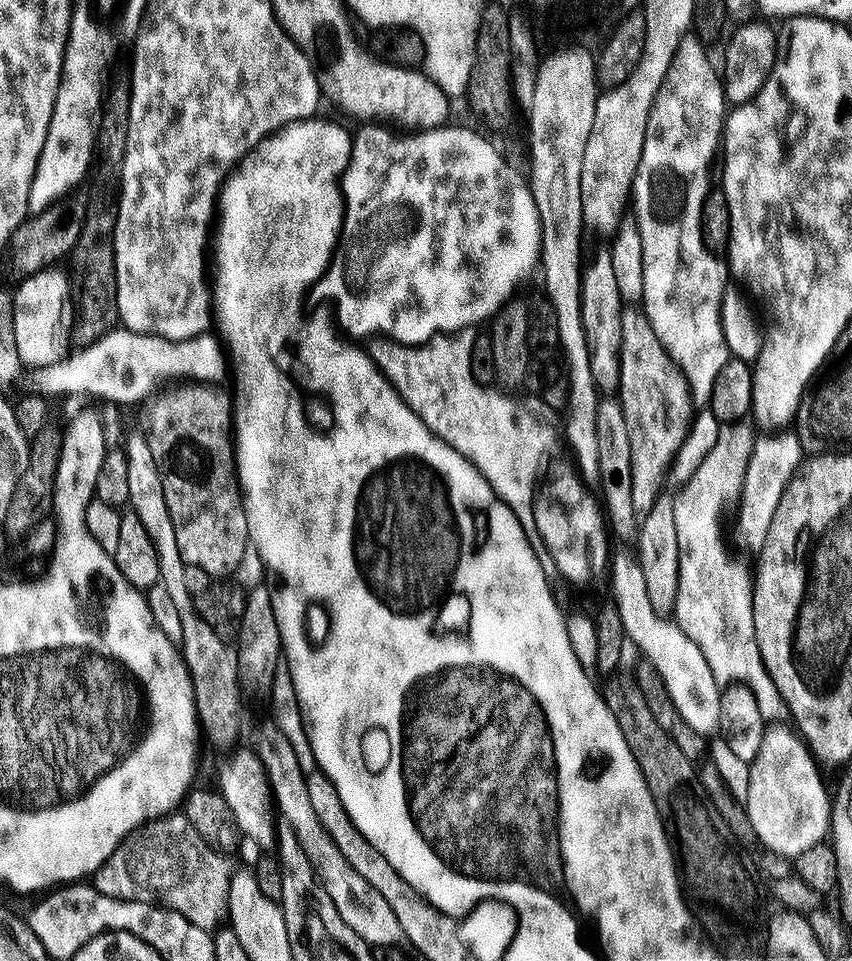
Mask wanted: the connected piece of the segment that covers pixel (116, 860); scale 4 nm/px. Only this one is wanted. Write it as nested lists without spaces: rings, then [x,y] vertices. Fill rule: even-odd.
[[[169,814],[166,816],[161,816],[158,820],[149,820],[140,825],[135,832],[123,840],[118,846],[118,850],[114,850],[114,854],[111,858],[100,867],[99,872],[96,873],[94,877],[94,887],[101,894],[119,898],[121,900],[127,901],[145,901],[145,902],[159,902],[165,909],[169,909],[173,912],[179,912],[181,915],[186,917],[195,927],[200,927],[207,930],[215,930],[220,923],[225,923],[226,917],[229,915],[228,911],[228,899],[230,898],[230,886],[232,885],[232,877],[234,875],[234,867],[227,860],[228,856],[225,855],[223,851],[217,850],[213,847],[209,841],[204,840],[202,834],[195,829],[184,814]]]

